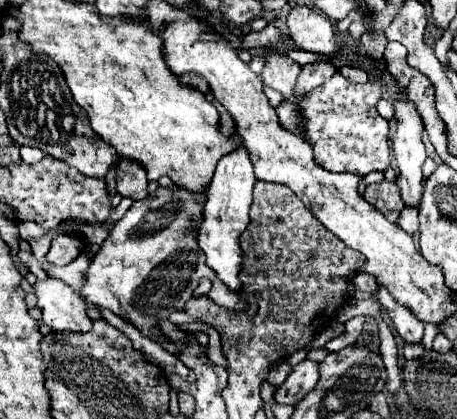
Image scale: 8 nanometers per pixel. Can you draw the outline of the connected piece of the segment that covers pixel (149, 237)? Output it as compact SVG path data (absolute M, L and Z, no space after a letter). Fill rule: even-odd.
M175 186L173 190L159 188L157 196L133 204L101 244L93 266L87 270L87 282L81 294L89 302L109 308L123 320L135 324L143 336L153 340L161 336L157 324L169 318L171 312L183 310L199 280L217 280L215 270L205 264L205 254L197 244L205 200L207 194L203 192L189 192Z

